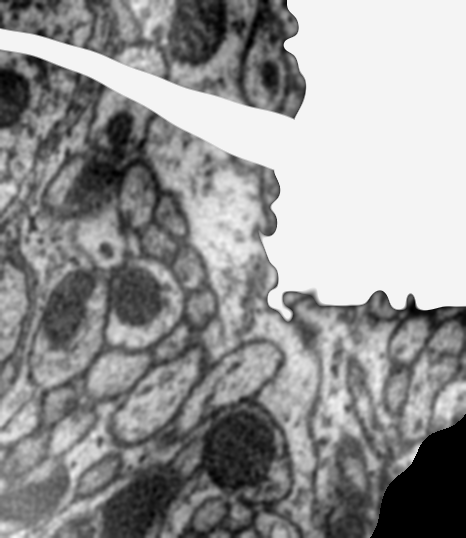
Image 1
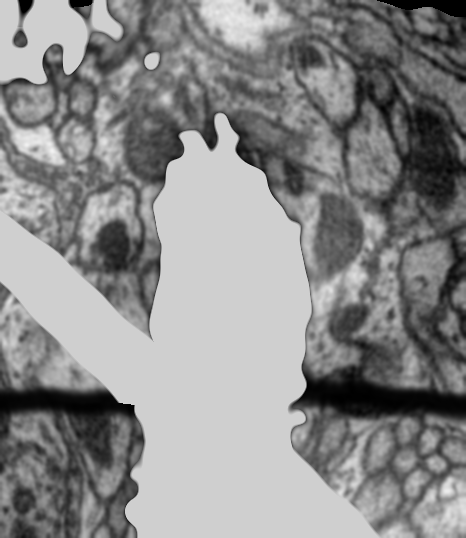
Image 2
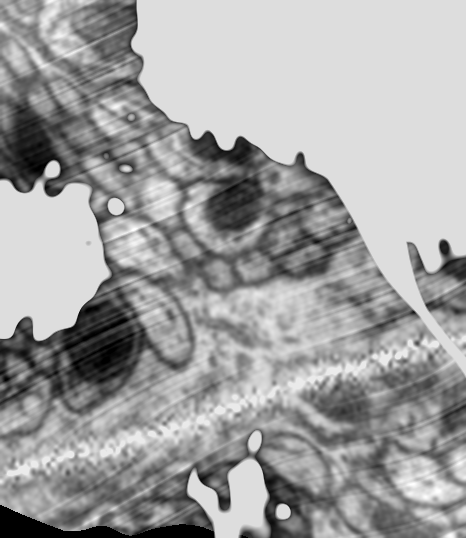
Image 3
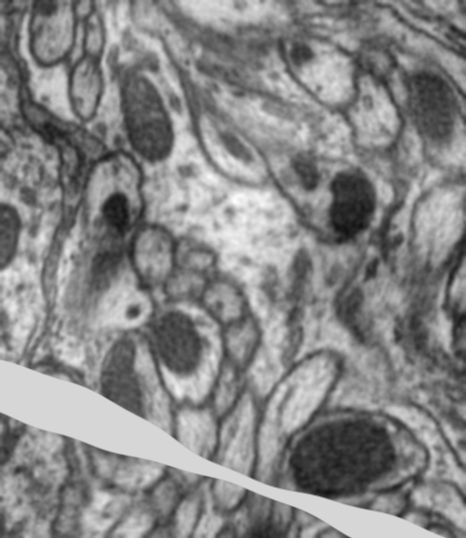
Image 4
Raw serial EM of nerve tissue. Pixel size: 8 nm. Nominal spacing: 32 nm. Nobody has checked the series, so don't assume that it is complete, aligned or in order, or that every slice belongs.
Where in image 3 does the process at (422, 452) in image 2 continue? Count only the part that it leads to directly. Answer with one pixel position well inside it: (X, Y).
(18, 370)

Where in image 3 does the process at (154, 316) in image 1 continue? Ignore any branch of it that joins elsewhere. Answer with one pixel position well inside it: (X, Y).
(230, 217)

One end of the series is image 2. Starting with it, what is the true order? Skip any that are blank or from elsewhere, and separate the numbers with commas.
2, 4, 1, 3

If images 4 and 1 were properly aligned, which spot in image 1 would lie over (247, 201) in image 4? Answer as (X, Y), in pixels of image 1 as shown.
(227, 187)

